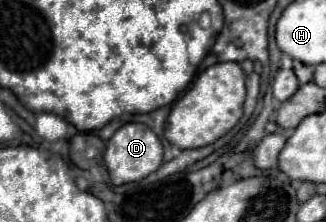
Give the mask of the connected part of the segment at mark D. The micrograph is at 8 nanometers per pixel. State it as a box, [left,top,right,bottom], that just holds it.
[104,122,162,186]

